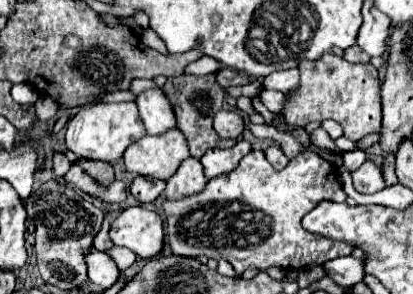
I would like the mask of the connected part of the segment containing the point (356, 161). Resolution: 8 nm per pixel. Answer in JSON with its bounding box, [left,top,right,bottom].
[343,151,367,171]

